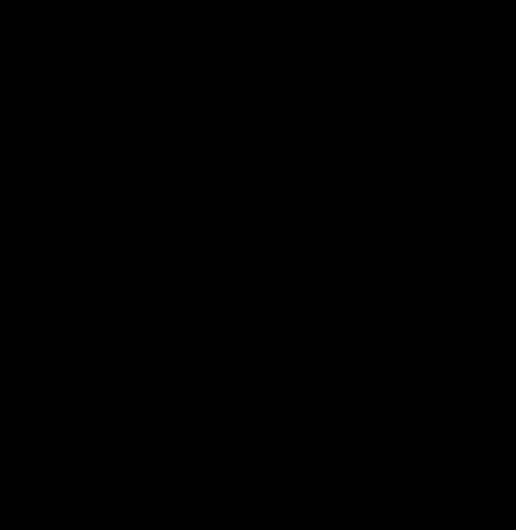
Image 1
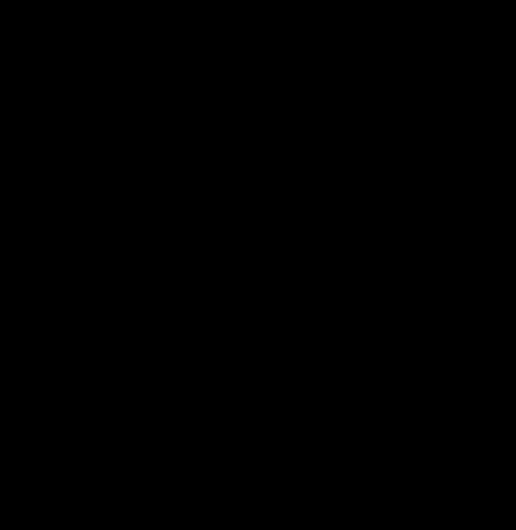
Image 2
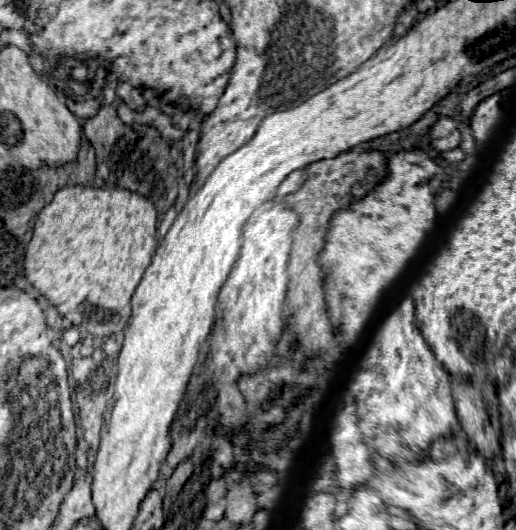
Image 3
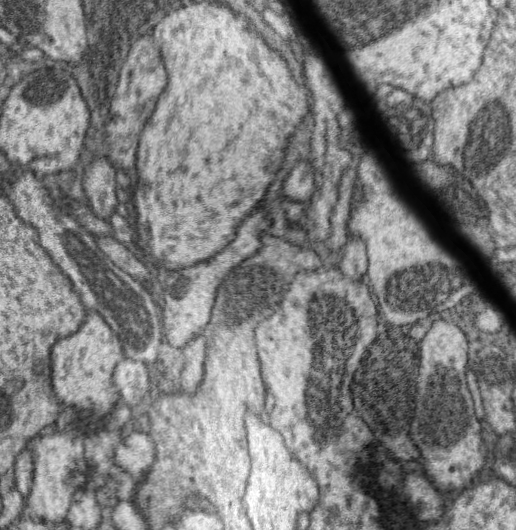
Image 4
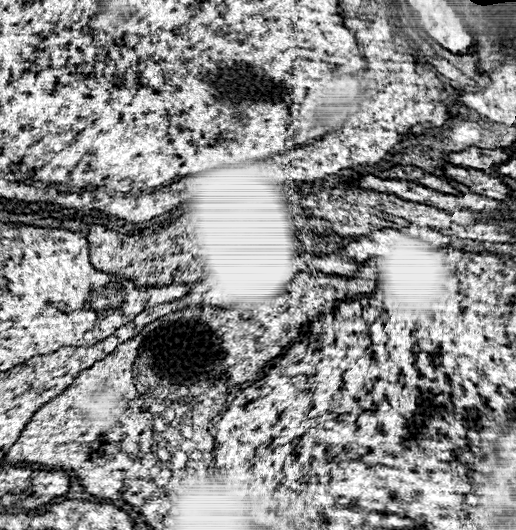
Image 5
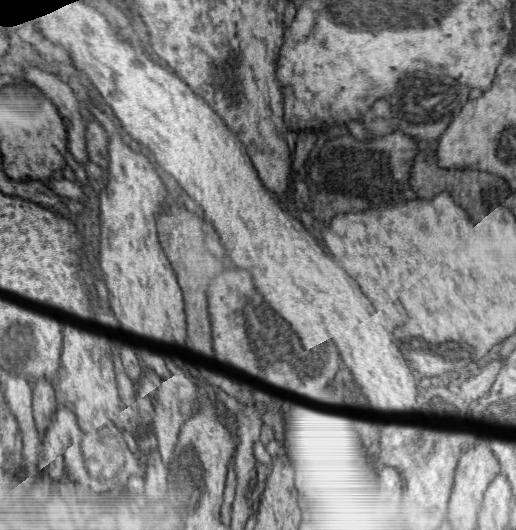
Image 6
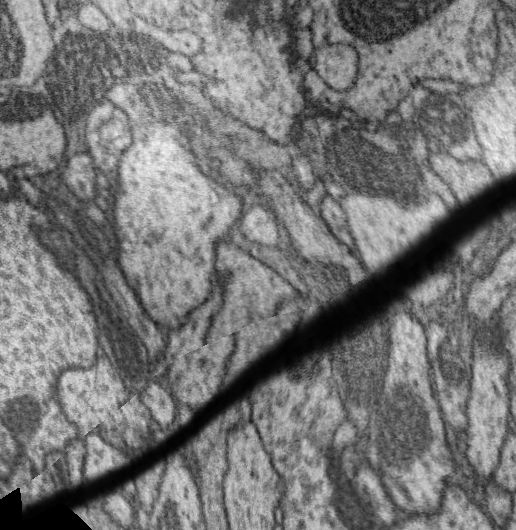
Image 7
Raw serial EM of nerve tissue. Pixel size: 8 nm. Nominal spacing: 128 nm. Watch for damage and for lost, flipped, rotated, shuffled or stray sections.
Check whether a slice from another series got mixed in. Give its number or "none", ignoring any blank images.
5

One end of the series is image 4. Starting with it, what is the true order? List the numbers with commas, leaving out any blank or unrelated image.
4, 7, 6, 3

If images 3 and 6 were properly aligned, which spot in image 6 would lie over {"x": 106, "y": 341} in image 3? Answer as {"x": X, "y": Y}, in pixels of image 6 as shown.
{"x": 431, "y": 370}

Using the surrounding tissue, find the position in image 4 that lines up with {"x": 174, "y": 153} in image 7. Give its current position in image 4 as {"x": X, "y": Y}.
{"x": 193, "y": 120}

